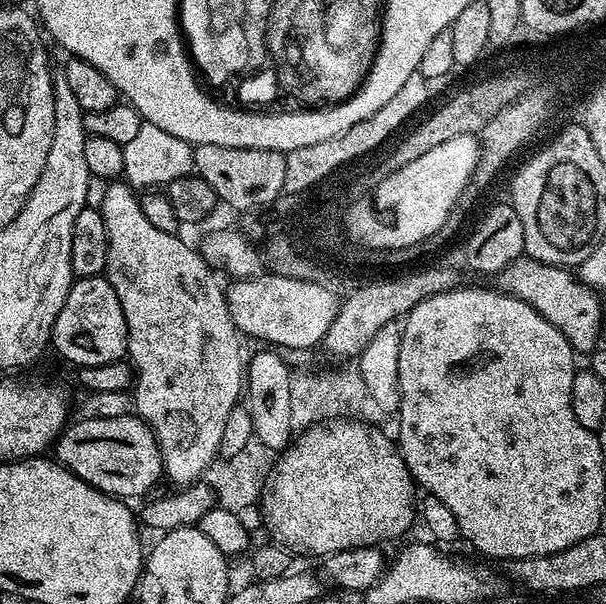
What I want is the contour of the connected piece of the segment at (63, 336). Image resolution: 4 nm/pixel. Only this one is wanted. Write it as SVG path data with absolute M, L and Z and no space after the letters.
M106 276L72 281L69 296L51 329L50 345L75 368L124 361L127 352L125 312Z

